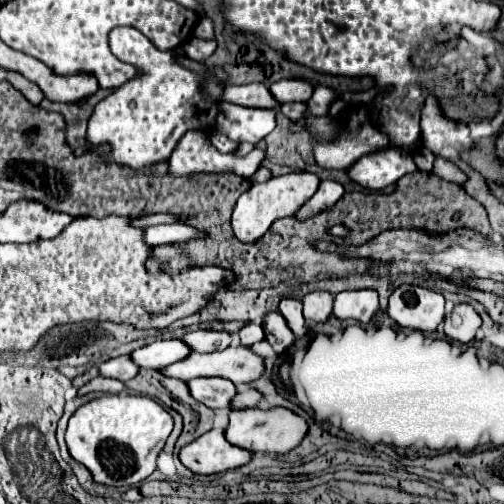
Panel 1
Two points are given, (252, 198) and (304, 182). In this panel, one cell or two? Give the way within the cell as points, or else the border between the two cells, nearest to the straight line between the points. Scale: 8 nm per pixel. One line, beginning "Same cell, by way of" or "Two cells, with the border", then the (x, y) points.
Same cell, by way of (254, 194)

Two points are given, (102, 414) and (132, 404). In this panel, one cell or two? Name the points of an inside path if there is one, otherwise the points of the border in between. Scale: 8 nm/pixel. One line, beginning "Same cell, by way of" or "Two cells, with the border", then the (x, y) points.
Same cell, by way of (119, 408)

